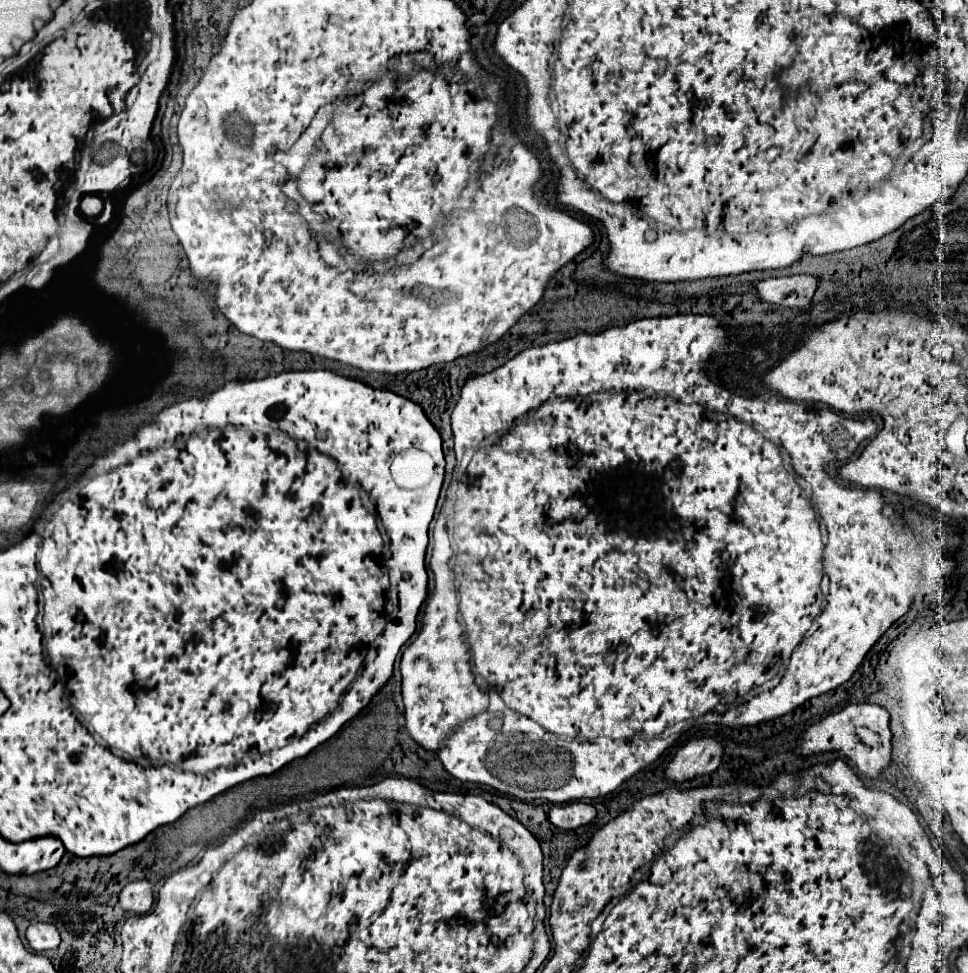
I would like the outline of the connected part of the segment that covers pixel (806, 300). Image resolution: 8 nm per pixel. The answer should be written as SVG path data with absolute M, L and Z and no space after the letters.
M811 275L773 277L773 279L757 281L753 287L757 295L767 303L809 309L813 293L817 289L817 279Z

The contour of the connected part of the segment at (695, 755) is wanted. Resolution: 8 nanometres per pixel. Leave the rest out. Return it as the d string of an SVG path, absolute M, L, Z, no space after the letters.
M703 737L687 743L677 751L665 769L665 779L671 783L685 783L689 779L713 773L721 763L723 747L715 737Z

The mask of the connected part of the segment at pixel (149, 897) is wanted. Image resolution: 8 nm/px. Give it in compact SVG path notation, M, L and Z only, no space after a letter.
M135 881L121 889L119 905L131 913L147 913L153 905L153 889L149 881Z

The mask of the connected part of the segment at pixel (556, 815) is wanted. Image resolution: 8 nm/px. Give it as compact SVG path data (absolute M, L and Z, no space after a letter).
M571 801L565 805L553 805L549 821L559 829L577 829L595 819L595 807L585 801Z

